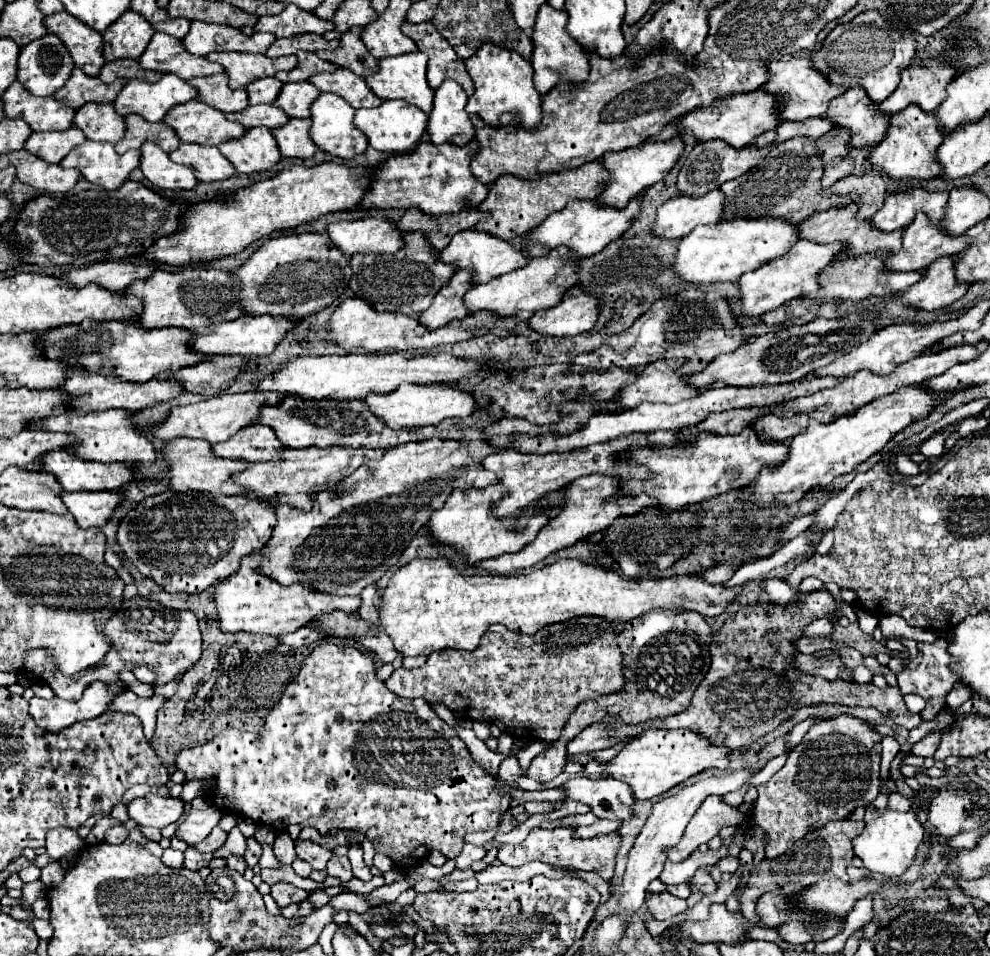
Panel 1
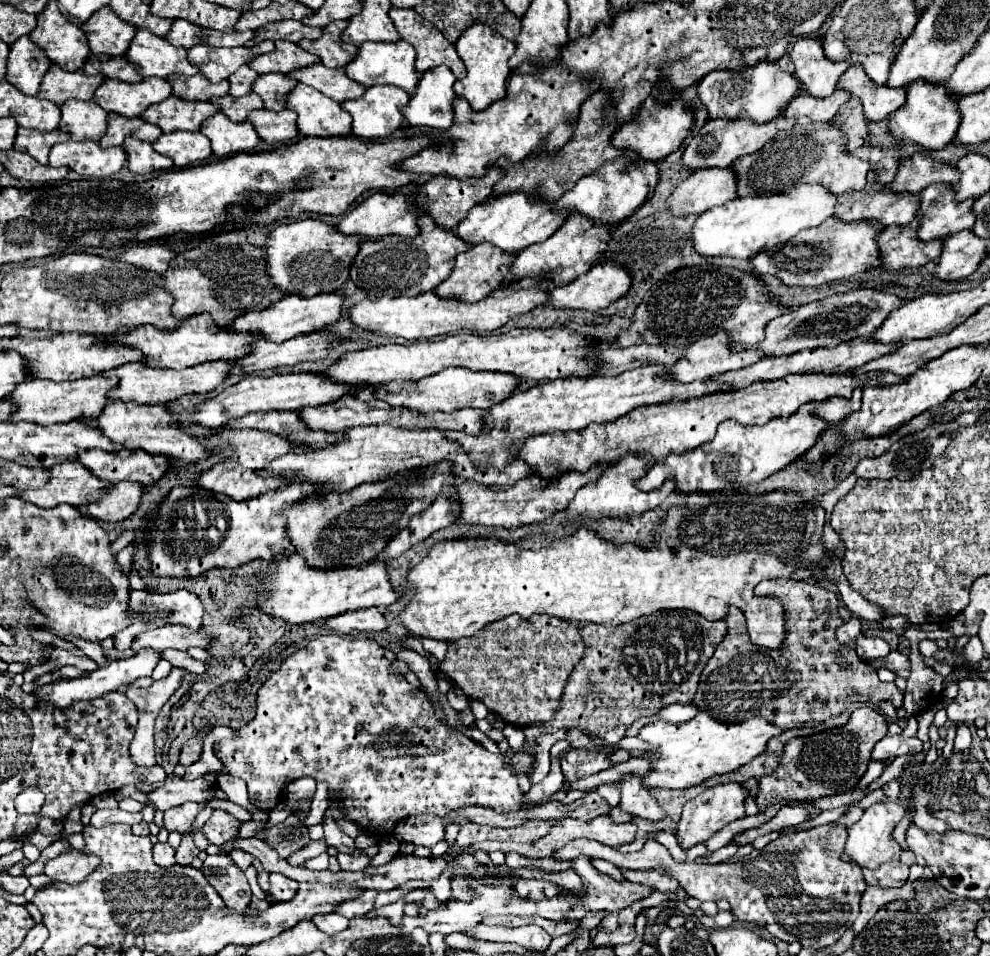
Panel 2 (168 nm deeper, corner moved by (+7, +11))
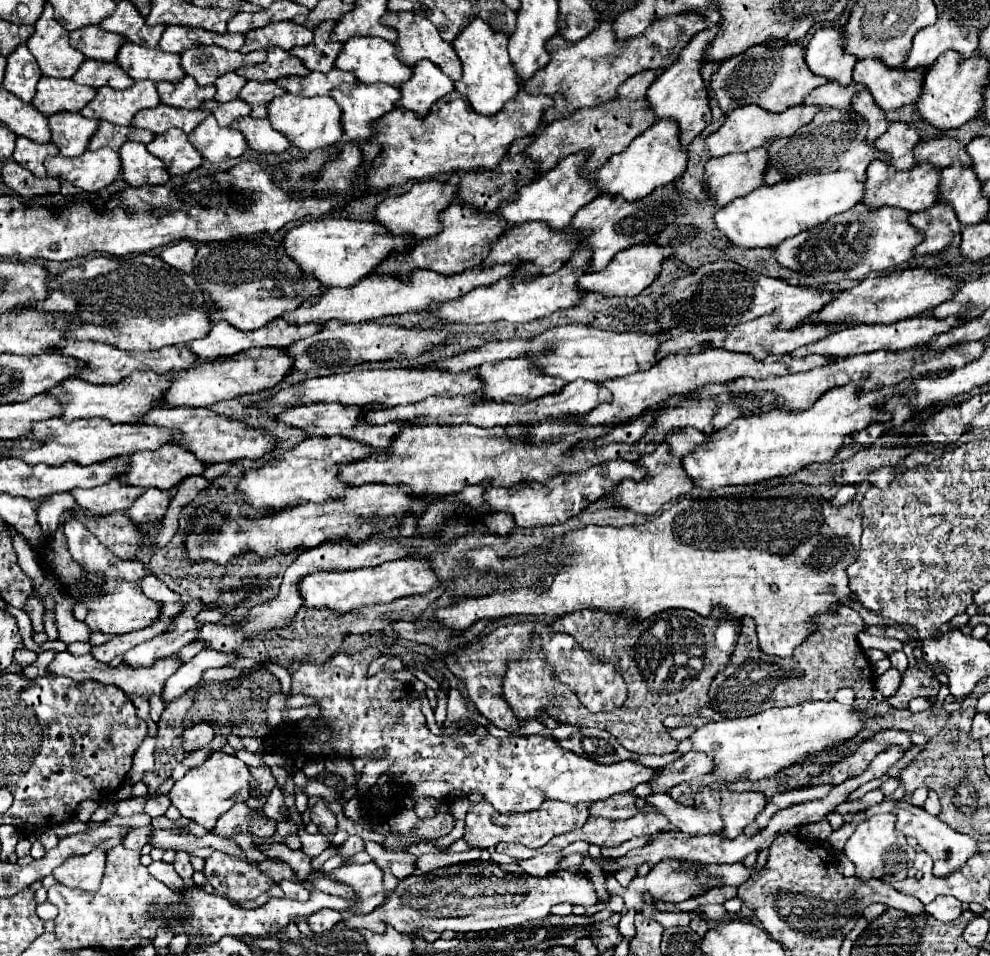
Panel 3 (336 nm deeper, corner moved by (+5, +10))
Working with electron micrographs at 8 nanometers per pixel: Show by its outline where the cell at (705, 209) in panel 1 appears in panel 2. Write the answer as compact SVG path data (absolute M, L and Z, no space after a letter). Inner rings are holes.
M706 167L690 173L690 177L674 189L668 197L668 207L674 215L700 215L736 197L736 175L732 175L732 167Z

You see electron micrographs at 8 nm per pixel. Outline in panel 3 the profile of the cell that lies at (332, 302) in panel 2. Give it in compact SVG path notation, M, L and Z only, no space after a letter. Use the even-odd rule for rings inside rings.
M498 266L492 270L468 270L468 272L460 272L458 276L438 276L438 272L414 272L414 282L410 284L402 284L402 280L390 280L390 276L370 274L350 288L324 288L324 292L310 296L302 306L286 312L282 318L288 324L324 324L328 320L338 320L342 324L354 324L354 322L376 320L386 314L420 312L426 308L426 304L432 304L432 302L440 304L446 300L454 300L470 292L472 288L490 286L512 272L514 268L510 266Z

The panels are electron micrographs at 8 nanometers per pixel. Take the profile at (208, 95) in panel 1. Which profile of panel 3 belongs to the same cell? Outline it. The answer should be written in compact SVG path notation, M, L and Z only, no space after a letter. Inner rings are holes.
M192 76L182 82L156 82L162 104L174 108L198 108L204 100L212 100L216 86L198 86Z

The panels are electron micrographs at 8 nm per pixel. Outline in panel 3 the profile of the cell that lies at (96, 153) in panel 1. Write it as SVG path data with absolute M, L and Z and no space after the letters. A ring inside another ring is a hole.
M102 148L102 150L86 150L82 156L76 156L76 158L68 158L68 156L50 156L44 160L44 166L46 166L46 172L48 176L58 176L62 180L68 180L72 182L74 186L80 186L82 190L86 192L98 192L102 188L106 188L108 184L112 184L116 180L116 176L120 174L120 156L118 152L114 152L112 148Z

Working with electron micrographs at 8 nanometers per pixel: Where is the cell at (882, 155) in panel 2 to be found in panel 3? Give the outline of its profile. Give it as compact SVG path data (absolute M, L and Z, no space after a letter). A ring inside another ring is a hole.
M904 122L890 124L888 132L884 132L872 146L880 152L890 154L890 164L898 170L910 170L914 166L912 148L920 142L918 130L910 128Z

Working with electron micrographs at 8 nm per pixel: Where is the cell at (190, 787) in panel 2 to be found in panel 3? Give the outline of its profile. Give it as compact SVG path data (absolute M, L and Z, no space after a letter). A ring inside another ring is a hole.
M218 750L210 754L208 762L202 768L190 770L182 780L174 784L170 790L170 800L184 818L190 818L212 830L222 812L228 812L236 802L246 802L250 798L250 788L254 788L254 778L248 772L246 764L232 754Z

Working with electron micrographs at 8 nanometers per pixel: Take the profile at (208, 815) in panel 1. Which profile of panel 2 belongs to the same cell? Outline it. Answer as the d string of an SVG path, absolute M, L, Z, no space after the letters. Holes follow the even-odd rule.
M184 803L184 807L174 807L164 813L164 825L168 831L178 831L178 833L190 833L192 823L198 811L202 811L206 805L196 805L196 803Z

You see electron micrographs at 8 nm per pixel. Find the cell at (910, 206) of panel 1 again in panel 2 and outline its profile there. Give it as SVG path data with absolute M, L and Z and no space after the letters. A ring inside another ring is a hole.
M916 153L902 161L896 179L892 181L892 191L896 193L920 193L924 187L932 183L948 183L956 185L960 179L960 171L956 167L934 161L930 155Z

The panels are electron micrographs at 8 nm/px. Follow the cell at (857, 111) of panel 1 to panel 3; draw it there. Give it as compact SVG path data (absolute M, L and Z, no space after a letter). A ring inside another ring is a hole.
M866 58L854 66L854 82L862 84L880 110L890 112L914 104L922 90L922 72L886 68L880 60Z

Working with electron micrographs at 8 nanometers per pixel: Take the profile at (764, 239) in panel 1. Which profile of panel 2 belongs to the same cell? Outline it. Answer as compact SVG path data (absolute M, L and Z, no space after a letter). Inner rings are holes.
M814 183L792 187L792 191L786 191L780 195L732 199L726 205L708 209L696 219L692 227L694 247L704 257L752 259L764 249L772 249L780 243L790 241L802 229L820 225L826 217L834 215L836 199L838 197L832 195L826 187L814 185Z

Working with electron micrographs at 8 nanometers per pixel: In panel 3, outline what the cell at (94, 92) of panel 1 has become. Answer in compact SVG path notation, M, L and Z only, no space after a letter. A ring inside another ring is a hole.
M42 76L38 82L38 92L32 104L46 116L62 110L82 110L96 96L96 88L80 86L74 80L66 78L46 78Z

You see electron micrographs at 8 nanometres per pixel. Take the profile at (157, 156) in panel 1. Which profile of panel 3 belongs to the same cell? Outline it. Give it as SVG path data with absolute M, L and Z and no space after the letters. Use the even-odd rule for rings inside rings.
M126 142L118 150L122 160L122 176L130 186L166 184L170 174L162 160L152 156L142 142Z

